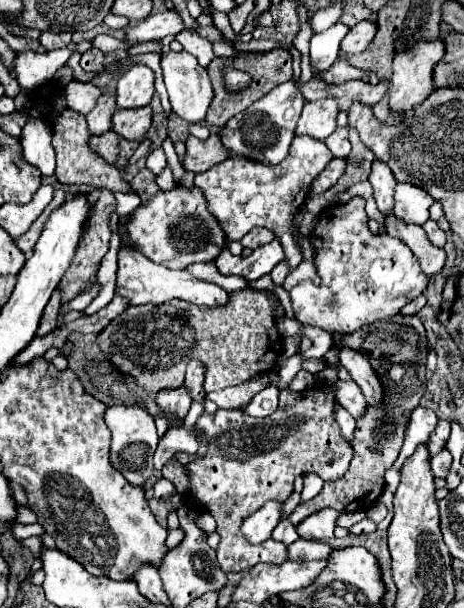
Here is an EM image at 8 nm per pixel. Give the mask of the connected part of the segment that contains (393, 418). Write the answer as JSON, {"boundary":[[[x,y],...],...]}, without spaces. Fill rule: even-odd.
{"boundary":[[[399,313],[389,319],[381,319],[373,325],[367,325],[365,329],[361,329],[361,343],[357,349],[369,357],[373,371],[377,371],[381,385],[385,385],[385,407],[367,405],[365,415],[357,419],[357,431],[349,441],[355,453],[349,471],[341,479],[325,483],[321,493],[315,495],[311,501],[297,505],[297,509],[289,517],[293,525],[325,507],[333,507],[339,513],[371,509],[383,493],[383,473],[395,463],[401,451],[409,415],[419,405],[419,399],[425,393],[425,361],[429,353],[429,343],[425,337],[423,323],[417,315]]]}

